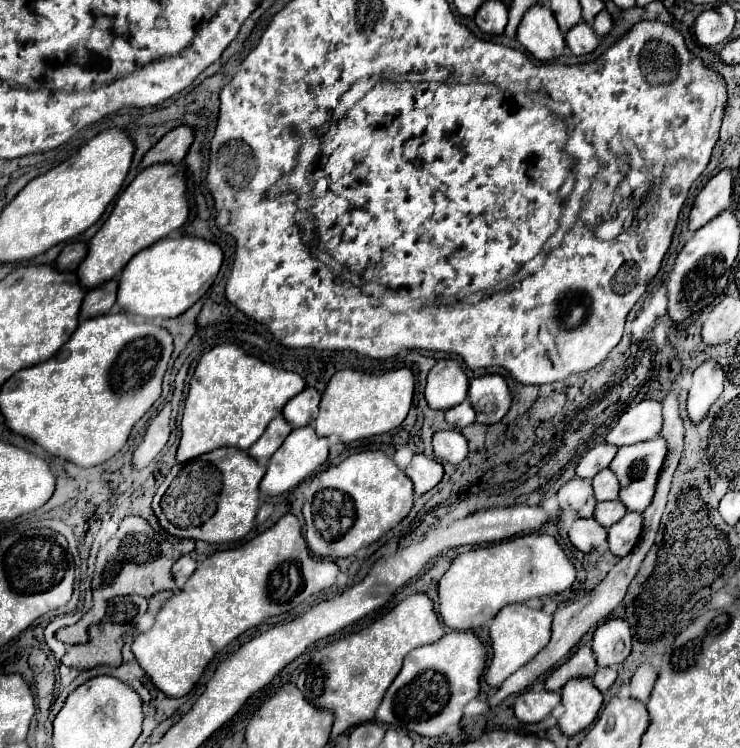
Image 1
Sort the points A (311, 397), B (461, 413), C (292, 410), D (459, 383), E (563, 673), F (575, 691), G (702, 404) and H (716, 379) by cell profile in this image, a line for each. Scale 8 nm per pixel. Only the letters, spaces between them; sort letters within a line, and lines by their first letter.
A C
B
D
E
F
G H

